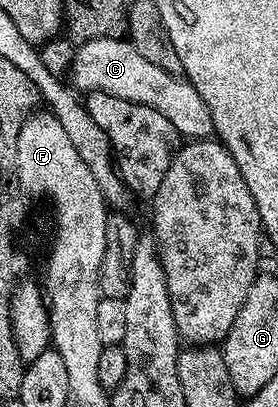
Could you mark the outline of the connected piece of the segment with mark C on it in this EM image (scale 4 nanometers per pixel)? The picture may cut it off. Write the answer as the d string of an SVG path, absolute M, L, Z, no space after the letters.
M97 38L81 43L75 49L74 61L70 63L68 82L78 92L95 90L108 96L120 96L120 100L132 100L136 104L156 108L160 116L168 116L183 139L206 140L214 134L212 112L208 112L208 104L204 104L200 92L196 92L185 77L164 68L156 68L156 64L144 60L144 56L140 56L140 52L136 52L128 40Z

